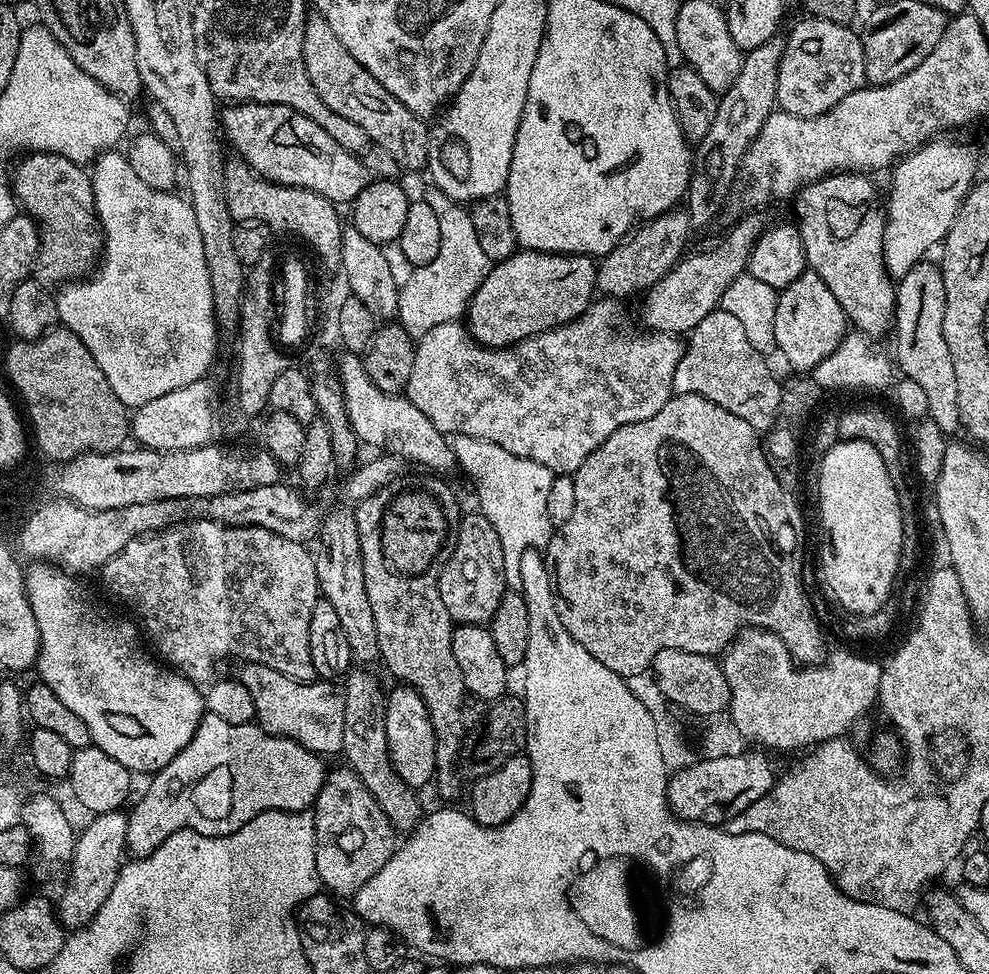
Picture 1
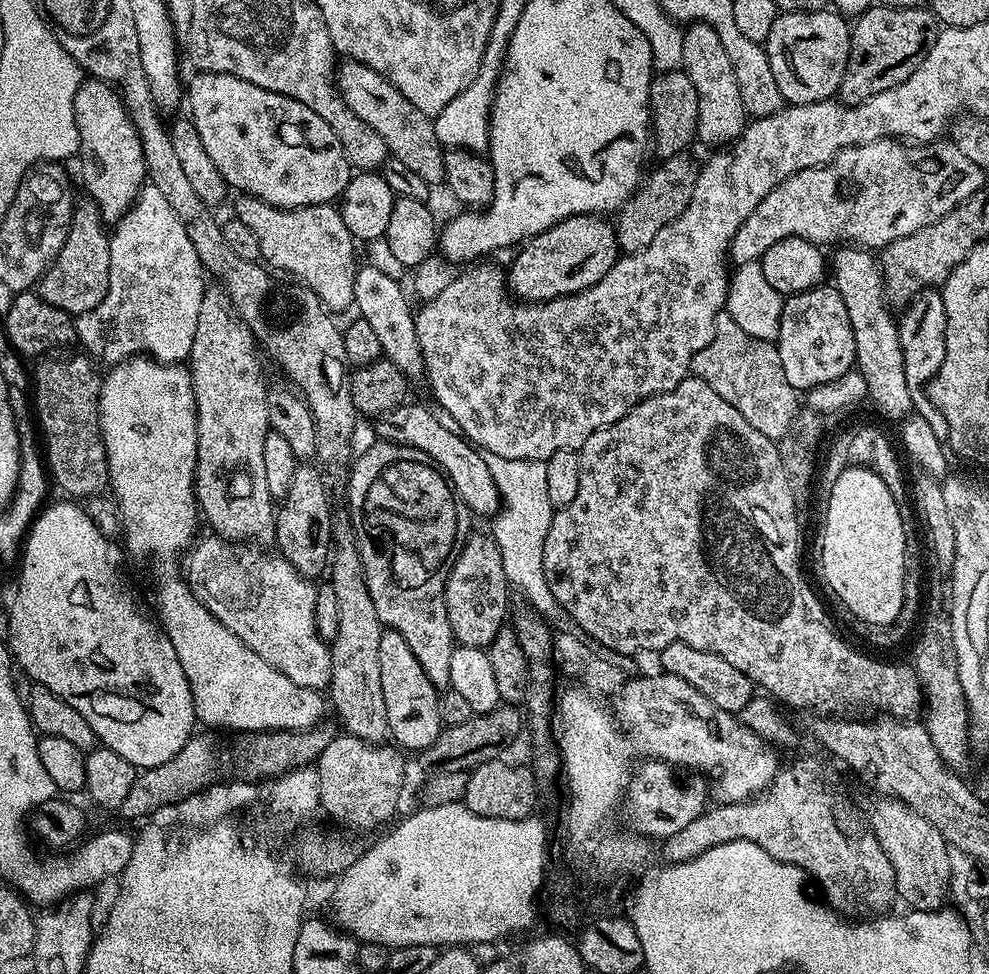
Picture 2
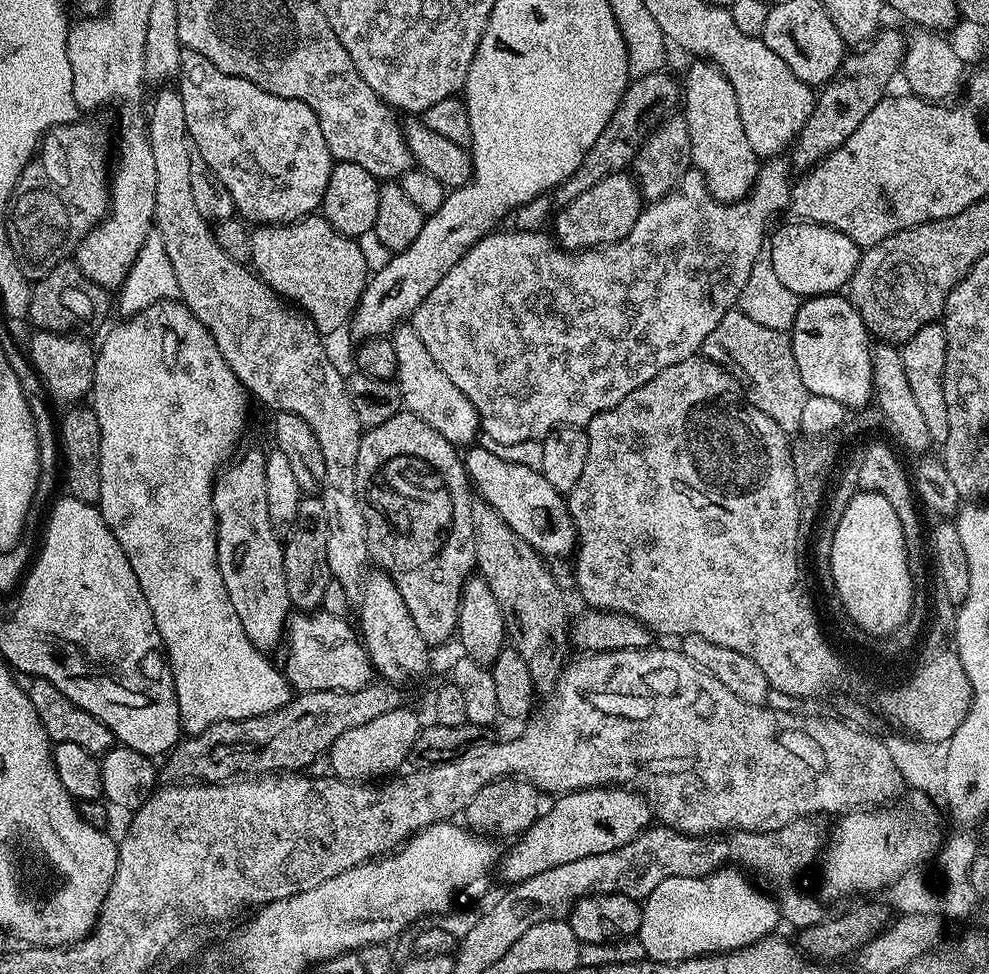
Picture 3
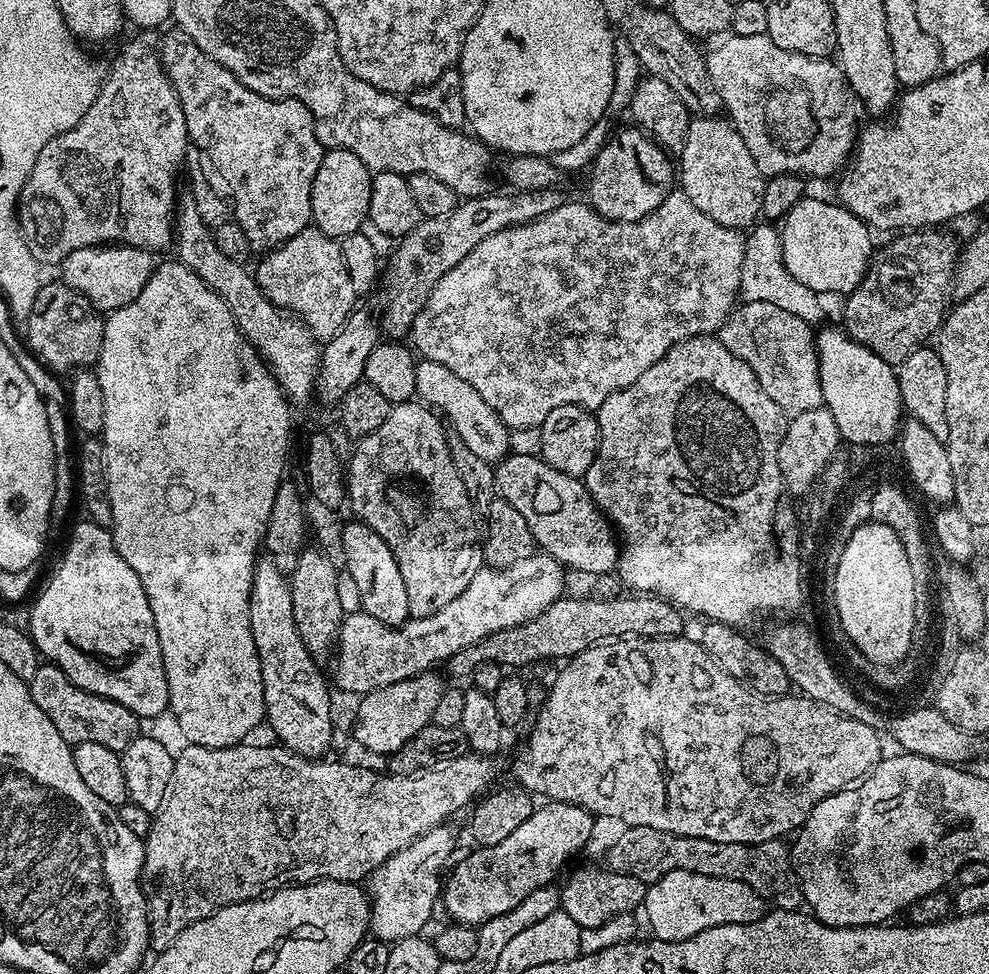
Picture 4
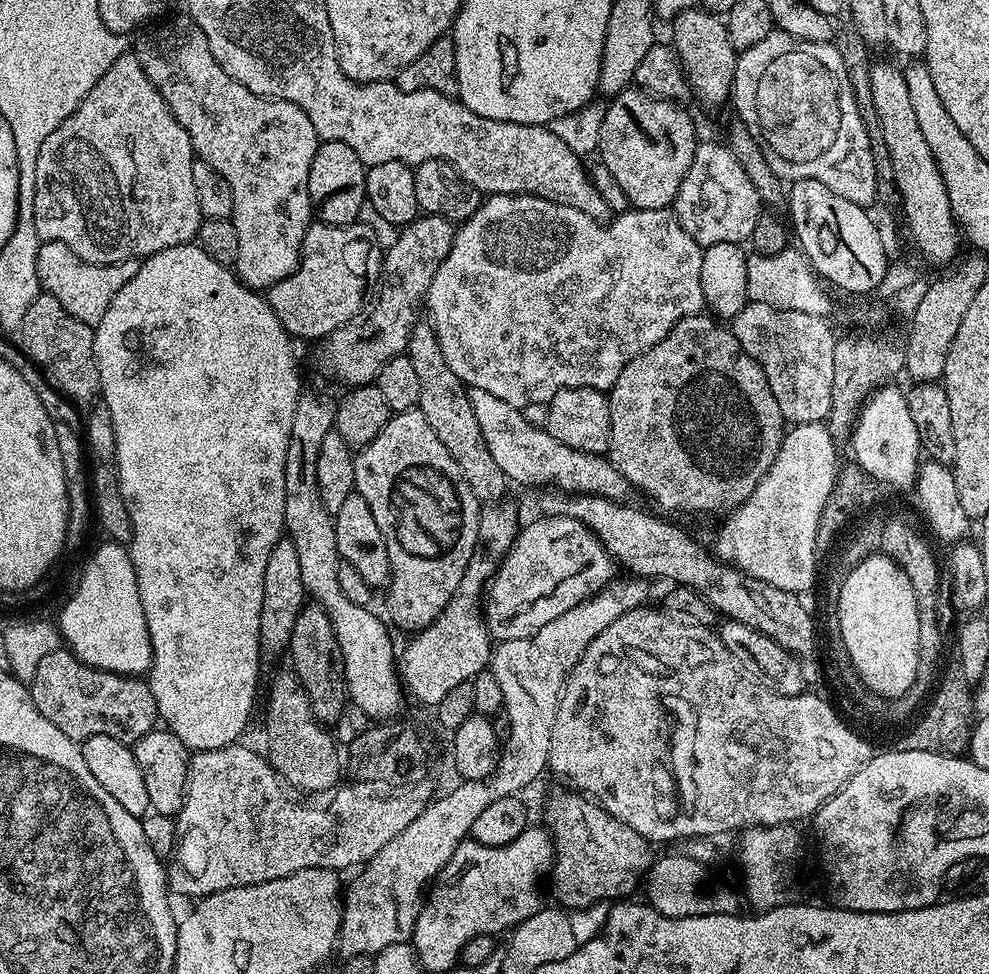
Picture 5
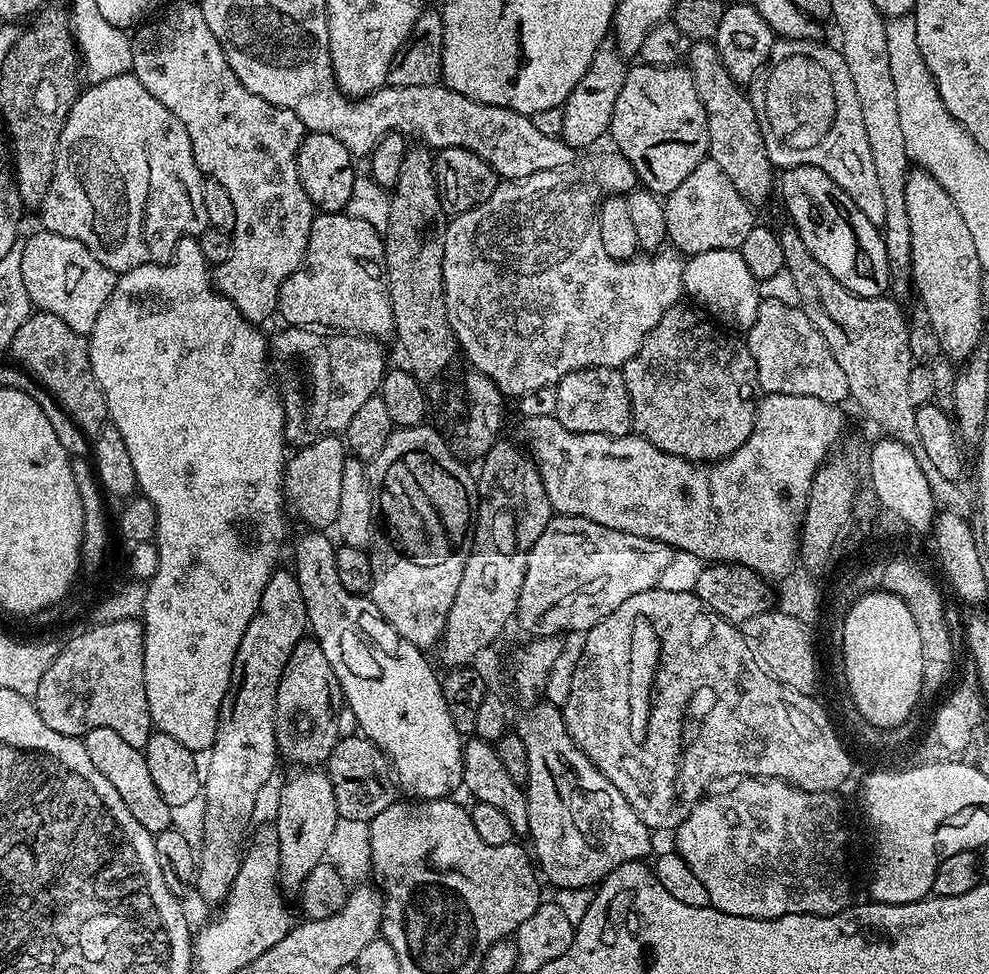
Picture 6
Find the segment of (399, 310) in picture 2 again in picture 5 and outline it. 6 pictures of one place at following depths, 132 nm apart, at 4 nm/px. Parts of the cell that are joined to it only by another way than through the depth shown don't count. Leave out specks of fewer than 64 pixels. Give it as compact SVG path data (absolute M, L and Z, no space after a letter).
M468 388L470 406L474 410L474 418L478 418L478 427L482 429L482 438L486 438L486 450L494 457L494 462L502 469L509 481L517 480L520 484L548 484L553 489L565 494L579 494L582 496L605 496L610 500L623 501L630 492L628 479L614 467L607 455L595 452L579 452L570 446L562 446L558 438L548 433L547 427L530 426L526 422L523 411L506 402L502 398L494 398L494 394L486 394L486 390Z

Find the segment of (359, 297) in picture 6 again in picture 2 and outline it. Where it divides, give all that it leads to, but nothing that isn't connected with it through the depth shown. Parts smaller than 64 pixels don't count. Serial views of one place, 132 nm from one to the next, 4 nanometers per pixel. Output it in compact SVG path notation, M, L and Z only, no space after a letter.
M240 194L235 198L235 219L246 222L246 226L254 230L260 260L265 265L297 276L299 283L318 294L324 307L333 314L353 307L358 244L352 239L350 230L346 230L339 207L315 204L305 208L275 208L253 196Z

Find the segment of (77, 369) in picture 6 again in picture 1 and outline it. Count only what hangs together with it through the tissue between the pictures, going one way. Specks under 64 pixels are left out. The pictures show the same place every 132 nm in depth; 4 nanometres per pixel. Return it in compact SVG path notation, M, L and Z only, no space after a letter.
M29 152L20 165L15 165L10 176L12 191L17 205L36 221L40 230L40 245L32 263L31 279L45 286L63 286L79 282L97 267L104 251L104 234L100 230L100 219L94 202L94 186L91 175L81 165L70 162L70 158L53 152Z

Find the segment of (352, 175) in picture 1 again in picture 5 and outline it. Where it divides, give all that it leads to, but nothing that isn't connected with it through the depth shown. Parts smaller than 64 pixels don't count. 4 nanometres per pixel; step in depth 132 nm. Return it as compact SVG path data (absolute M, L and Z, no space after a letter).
M171 16L153 23L135 37L134 55L142 70L146 70L146 78L154 82L166 106L170 106L174 118L178 118L186 134L190 134L193 153L214 166L214 170L218 170L218 174L222 174L230 185L230 194L234 194L234 210L230 219L234 230L238 230L238 258L234 265L236 275L247 288L270 289L282 282L282 278L294 274L300 265L304 235L314 220L312 199L308 193L310 162L322 141L316 135L314 122L310 122L297 104L259 96L230 78L230 74L218 66L214 54L210 54L206 34L202 34L191 16Z

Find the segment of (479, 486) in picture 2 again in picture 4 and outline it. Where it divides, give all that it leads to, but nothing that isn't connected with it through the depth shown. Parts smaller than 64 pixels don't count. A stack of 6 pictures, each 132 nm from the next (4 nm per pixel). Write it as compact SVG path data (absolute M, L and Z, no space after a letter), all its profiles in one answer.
M509 454L495 465L495 469L496 489L518 514L522 514L522 518L526 518L533 541L539 547L541 544L547 555L553 556L565 569L589 572L592 576L611 573L615 569L621 550L618 533L594 502L581 477L554 470L554 466L541 460L539 455Z

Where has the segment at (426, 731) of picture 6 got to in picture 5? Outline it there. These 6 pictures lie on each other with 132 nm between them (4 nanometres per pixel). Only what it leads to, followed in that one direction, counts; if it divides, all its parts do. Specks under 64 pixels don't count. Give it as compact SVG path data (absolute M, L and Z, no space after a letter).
M301 391L300 400L294 410L294 426L290 426L288 445L286 446L286 502L284 503L284 531L287 539L294 542L294 550L298 550L298 562L302 569L304 591L315 603L324 609L328 621L332 623L334 634L338 638L338 646L342 650L344 659L344 677L348 683L348 694L353 705L357 704L362 711L376 722L384 722L400 708L404 699L398 677L398 652L392 649L392 636L388 633L389 625L383 619L379 620L371 611L371 607L355 604L342 594L342 586L338 586L338 566L341 558L336 552L334 526L336 521L333 513L326 510L320 493L318 482L318 458L322 450L322 442L326 434L333 431L336 423L335 399L331 400L324 392Z

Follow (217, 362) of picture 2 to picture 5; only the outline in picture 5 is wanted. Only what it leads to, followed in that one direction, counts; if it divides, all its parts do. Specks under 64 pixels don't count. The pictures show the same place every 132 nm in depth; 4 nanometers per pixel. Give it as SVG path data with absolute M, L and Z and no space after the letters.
M285 670L281 676L272 680L272 689L268 692L268 709L264 712L264 728L268 731L266 759L285 785L293 784L300 792L327 793L341 783L341 749L333 733L329 729L327 732L324 729L327 727L317 720L306 690L291 671Z

